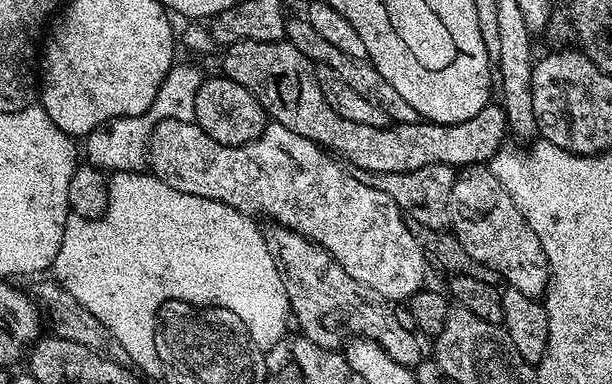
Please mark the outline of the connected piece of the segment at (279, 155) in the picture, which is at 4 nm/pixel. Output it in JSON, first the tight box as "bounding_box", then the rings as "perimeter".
{"bounding_box":[148,120,428,302],"perimeter":[[[159,120],[148,136],[148,168],[153,175],[172,186],[172,190],[212,198],[237,208],[239,212],[263,212],[266,216],[275,216],[281,227],[299,232],[319,244],[344,271],[356,278],[356,282],[368,286],[387,302],[409,301],[425,285],[422,283],[428,273],[426,255],[422,253],[407,217],[398,209],[396,202],[392,202],[388,194],[372,190],[372,186],[364,186],[364,182],[355,178],[353,171],[343,167],[325,148],[300,134],[292,134],[288,126],[267,123],[266,129],[251,144],[229,148],[208,138],[198,124],[189,120]]]}

